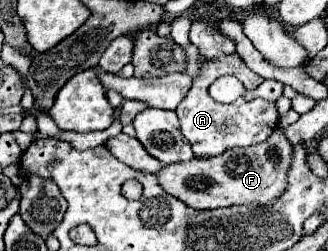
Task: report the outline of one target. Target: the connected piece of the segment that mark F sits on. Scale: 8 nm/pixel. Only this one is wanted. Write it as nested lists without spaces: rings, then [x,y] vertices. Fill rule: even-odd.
[[[277,127],[271,137],[259,145],[235,147],[227,153],[207,159],[191,159],[165,165],[157,177],[163,189],[193,209],[219,209],[231,205],[269,205],[287,189],[287,169],[291,165],[293,145]]]

